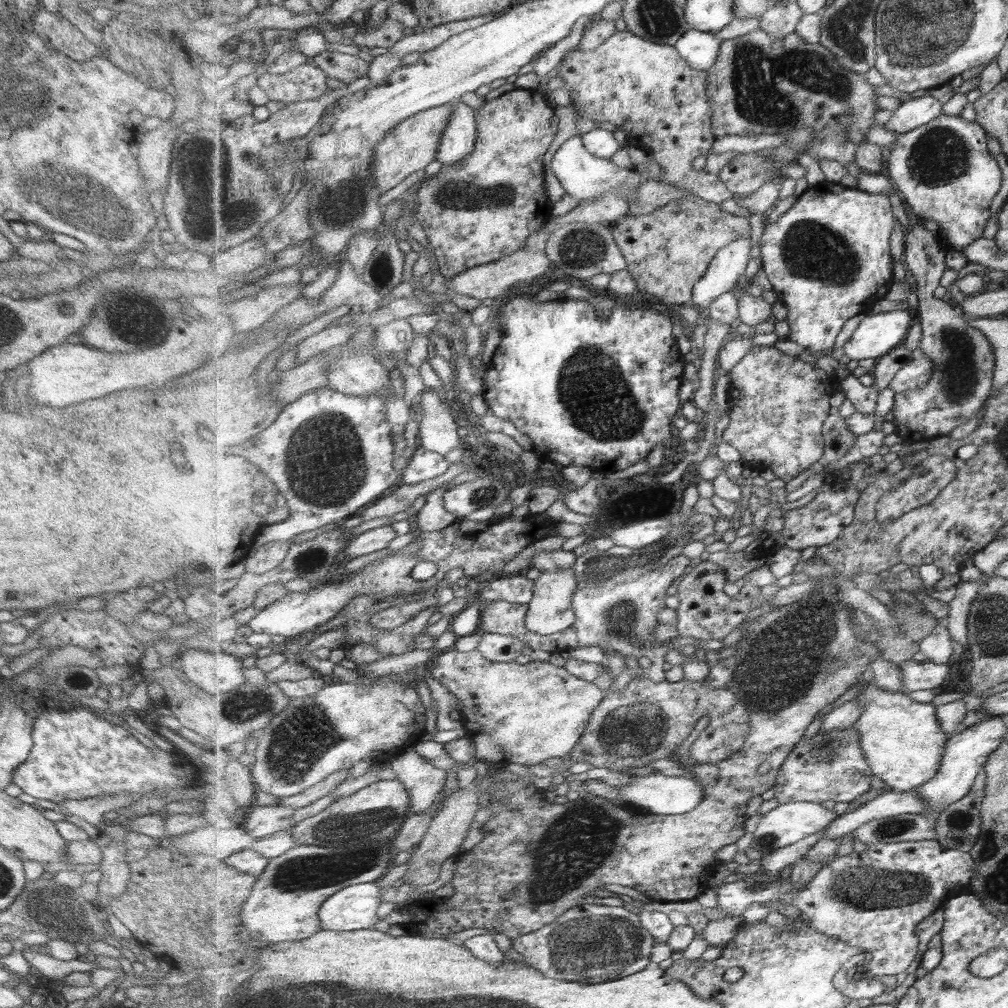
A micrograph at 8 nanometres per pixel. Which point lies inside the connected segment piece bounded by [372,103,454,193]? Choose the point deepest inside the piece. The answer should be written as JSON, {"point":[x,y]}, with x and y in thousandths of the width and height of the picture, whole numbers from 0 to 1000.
{"point":[410,144]}

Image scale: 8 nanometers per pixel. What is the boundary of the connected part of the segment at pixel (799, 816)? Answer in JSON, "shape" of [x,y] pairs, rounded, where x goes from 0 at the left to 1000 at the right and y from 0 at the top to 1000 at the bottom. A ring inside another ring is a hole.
{"shape":[[[782,797],[774,798],[769,804],[755,810],[755,816],[748,826],[748,833],[745,841],[755,845],[755,848],[761,849],[763,845],[771,844],[773,841],[780,841],[784,837],[789,837],[806,829],[807,827],[822,821],[826,814],[830,813],[830,806],[807,797]]]}

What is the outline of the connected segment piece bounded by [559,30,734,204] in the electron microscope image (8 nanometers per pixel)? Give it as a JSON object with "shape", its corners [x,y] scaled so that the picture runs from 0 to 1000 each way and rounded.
{"shape":[[[623,30],[612,31],[590,50],[563,52],[555,71],[561,86],[565,89],[566,104],[572,107],[572,111],[576,109],[580,117],[588,121],[603,120],[620,130],[625,143],[646,150],[646,155],[658,167],[656,180],[711,202],[727,196],[728,192],[713,175],[700,174],[688,168],[688,159],[691,155],[703,155],[711,136],[705,122],[707,117],[706,100],[702,92],[702,70],[688,67],[670,45],[654,44]]]}

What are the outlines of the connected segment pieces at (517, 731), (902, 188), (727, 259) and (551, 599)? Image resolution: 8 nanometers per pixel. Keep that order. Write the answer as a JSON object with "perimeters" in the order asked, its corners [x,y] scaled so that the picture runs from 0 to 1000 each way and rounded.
{"perimeters":[[[[473,643],[468,646],[455,647],[450,644],[445,647],[436,648],[427,657],[427,664],[429,671],[439,681],[441,681],[445,687],[448,687],[454,695],[455,708],[457,714],[463,722],[463,729],[467,730],[485,730],[485,734],[489,734],[489,738],[493,738],[493,742],[497,742],[497,746],[501,746],[499,757],[509,756],[518,758],[521,760],[531,760],[531,758],[537,758],[539,754],[543,752],[559,752],[562,751],[575,736],[575,732],[580,728],[581,722],[584,720],[584,712],[588,710],[588,706],[592,704],[596,696],[600,692],[601,685],[598,685],[591,678],[578,675],[576,672],[570,671],[567,667],[562,665],[561,662],[551,661],[544,656],[527,656],[521,659],[515,659],[515,657],[489,657],[483,655],[477,646]]],[[[932,115],[924,122],[913,125],[904,131],[891,134],[887,147],[884,147],[879,167],[883,178],[889,183],[895,198],[904,204],[906,211],[930,220],[931,234],[936,245],[953,248],[975,236],[979,220],[983,218],[983,200],[993,188],[993,167],[987,154],[979,147],[980,131],[968,119],[961,121],[953,115]]],[[[734,236],[716,246],[688,286],[687,298],[688,306],[703,307],[716,292],[736,286],[743,258],[745,258],[743,236]]],[[[568,564],[553,567],[538,567],[531,575],[531,591],[524,600],[522,619],[524,624],[533,629],[546,630],[563,625],[571,615],[571,607],[567,601],[568,590],[572,584],[573,573]]]]}

